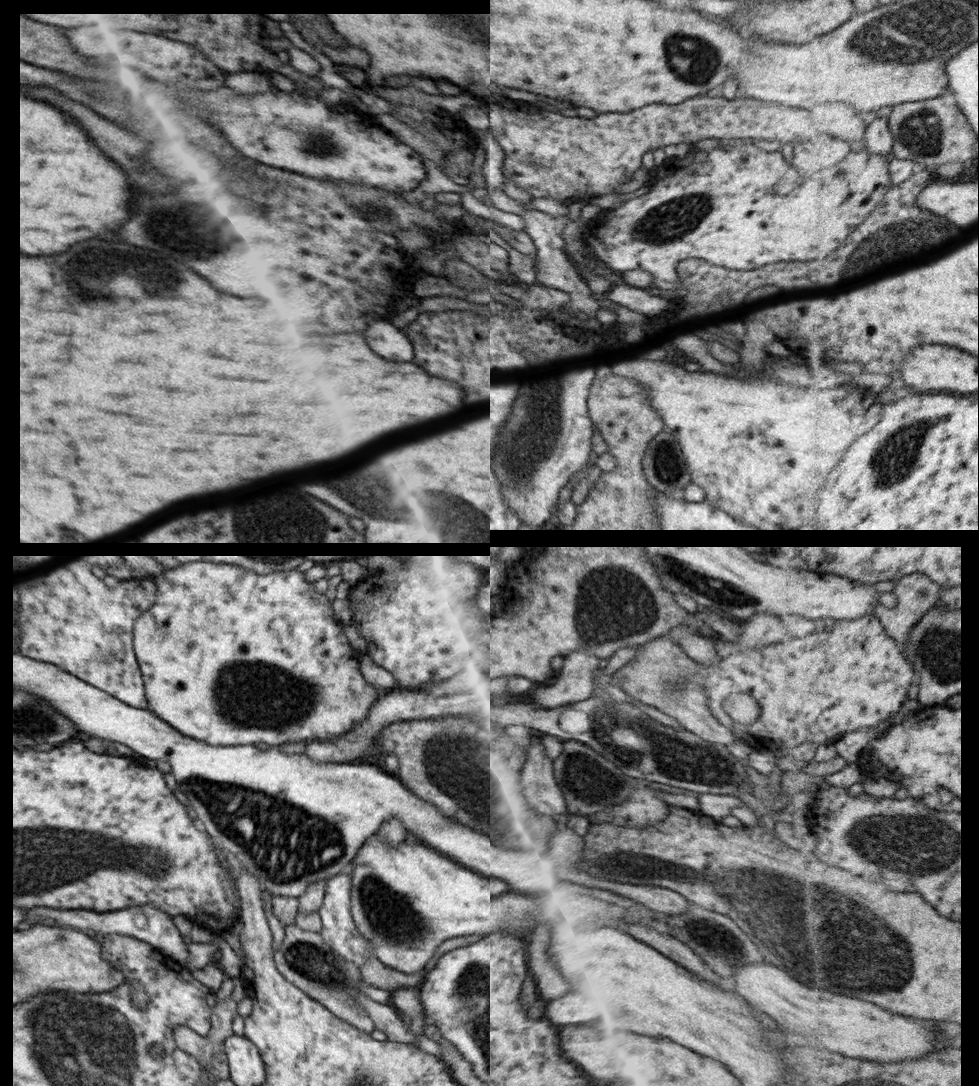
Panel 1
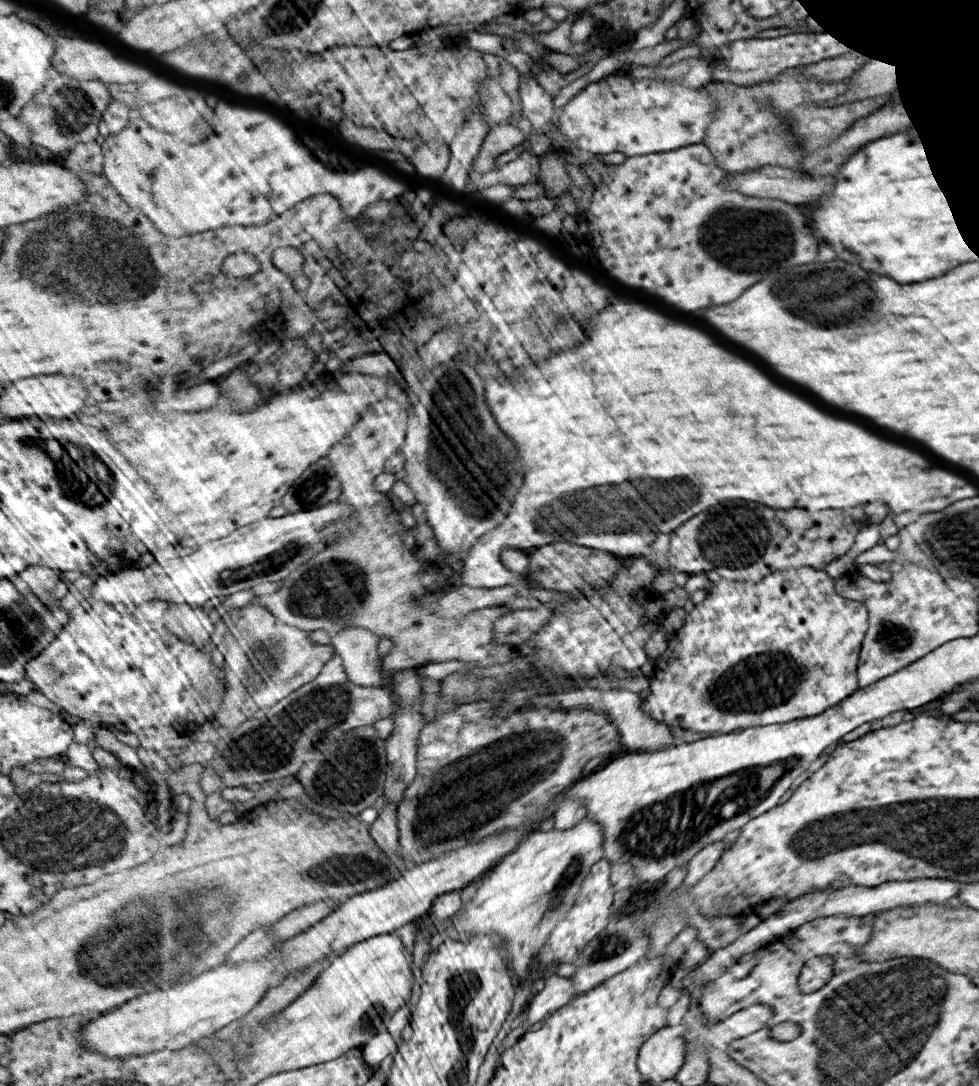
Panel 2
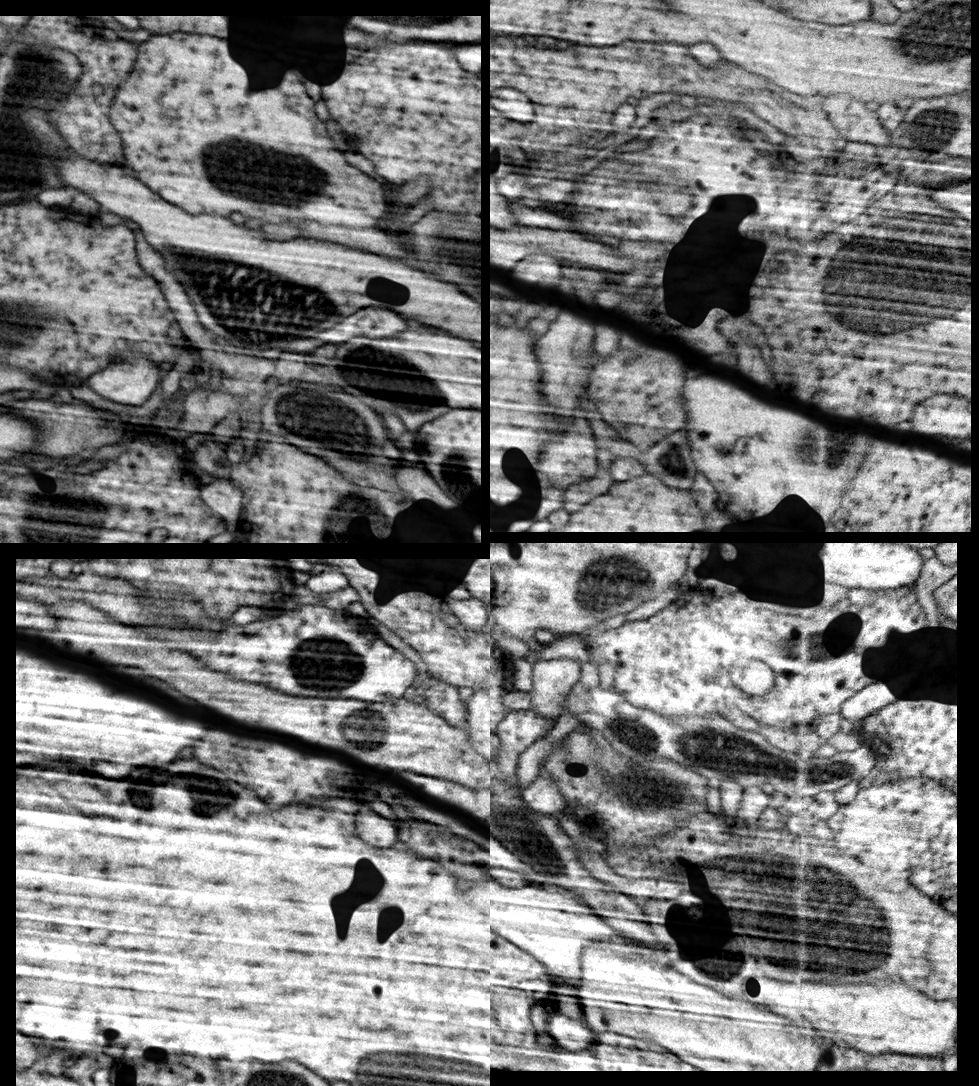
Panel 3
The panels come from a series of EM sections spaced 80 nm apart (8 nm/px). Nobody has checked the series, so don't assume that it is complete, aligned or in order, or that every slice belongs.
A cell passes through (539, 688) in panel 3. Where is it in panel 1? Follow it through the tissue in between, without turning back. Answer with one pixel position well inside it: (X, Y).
(572, 685)

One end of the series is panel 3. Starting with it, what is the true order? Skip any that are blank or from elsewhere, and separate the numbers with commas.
3, 1, 2

